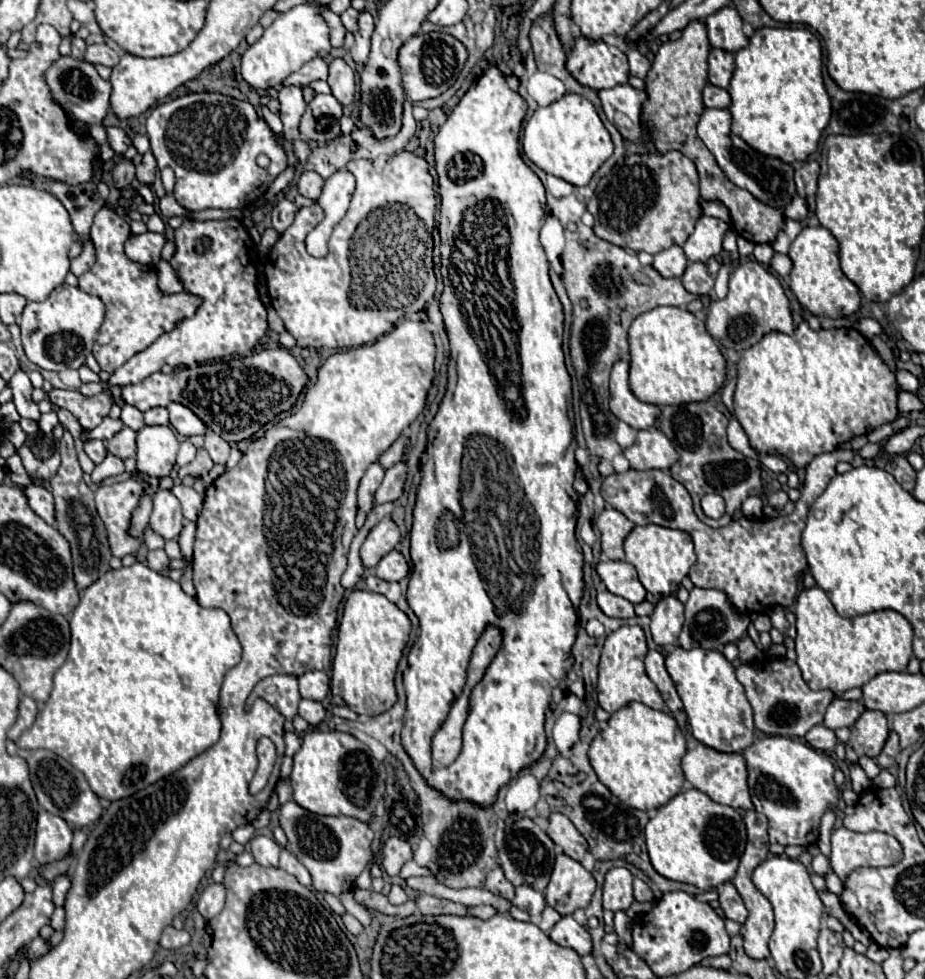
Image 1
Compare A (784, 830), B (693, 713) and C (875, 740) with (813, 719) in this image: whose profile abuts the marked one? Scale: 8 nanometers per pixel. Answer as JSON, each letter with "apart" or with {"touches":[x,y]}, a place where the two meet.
{"A":{"touches":[782,736]},"B":{"touches":[747,699]},"C":"apart"}

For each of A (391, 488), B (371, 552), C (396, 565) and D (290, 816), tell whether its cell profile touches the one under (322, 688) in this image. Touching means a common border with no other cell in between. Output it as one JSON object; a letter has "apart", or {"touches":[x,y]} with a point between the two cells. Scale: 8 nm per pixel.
{"A":"apart","B":"apart","C":"apart","D":"apart"}

